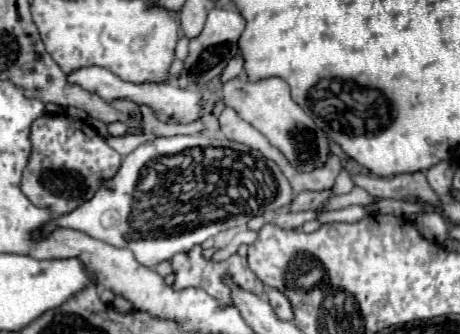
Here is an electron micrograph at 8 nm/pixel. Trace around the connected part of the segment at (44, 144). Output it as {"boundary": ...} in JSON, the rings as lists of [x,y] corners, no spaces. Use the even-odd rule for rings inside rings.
{"boundary":[[[44,114],[30,128],[30,158],[22,174],[22,192],[34,206],[48,206],[56,216],[64,216],[90,200],[104,180],[112,178],[122,162],[122,156],[82,120],[72,120],[66,114]]]}

